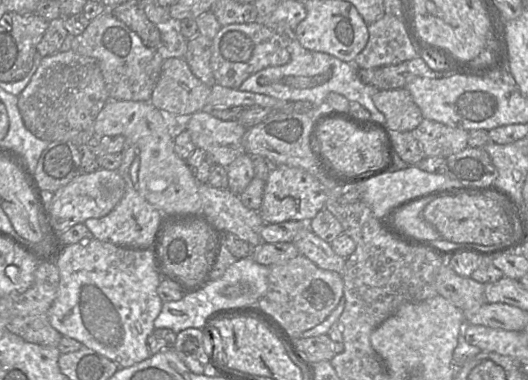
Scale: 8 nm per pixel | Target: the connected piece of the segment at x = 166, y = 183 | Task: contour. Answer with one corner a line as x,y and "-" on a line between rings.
108,99
92,125
97,137
122,135
138,149
140,158
137,190
161,215
178,215
201,210
199,182
174,150
162,112
150,101
124,101

